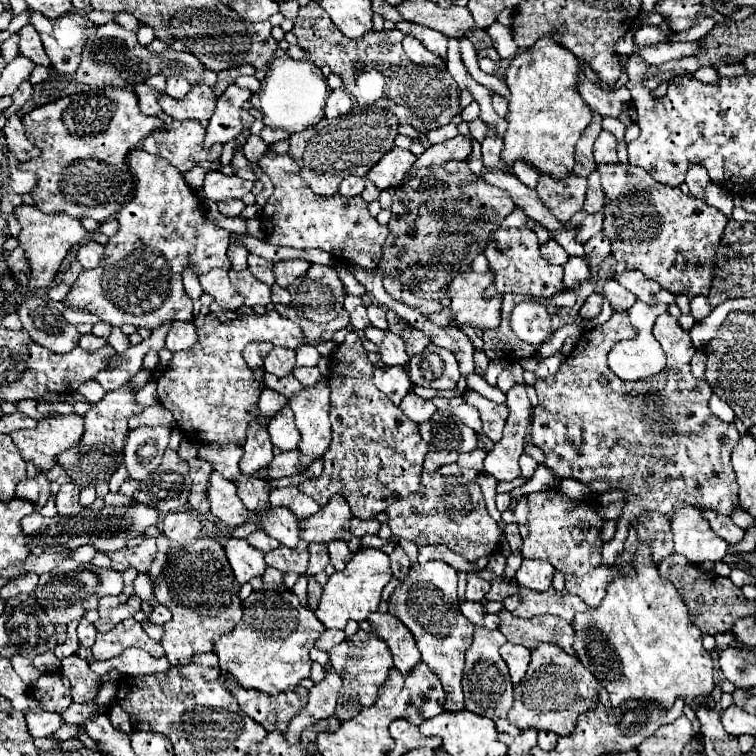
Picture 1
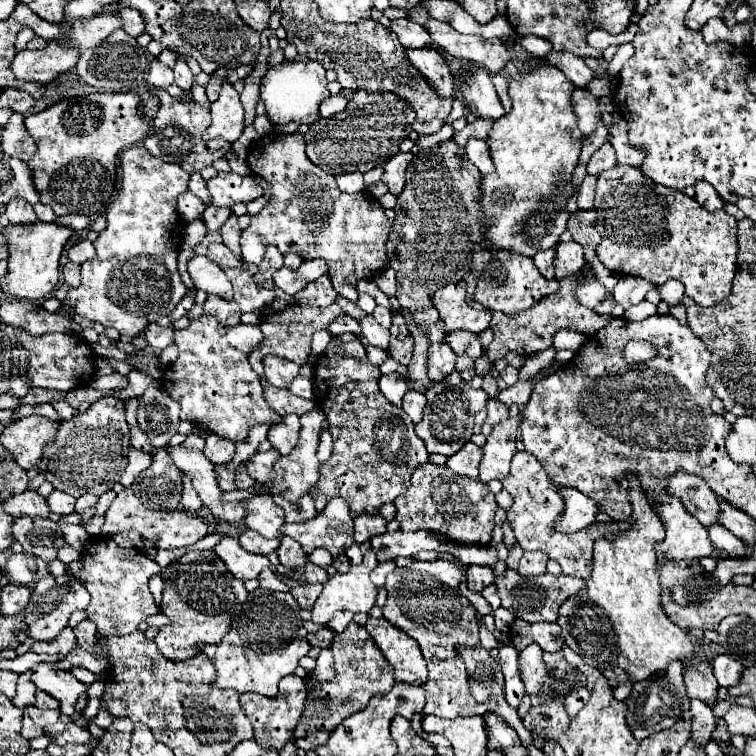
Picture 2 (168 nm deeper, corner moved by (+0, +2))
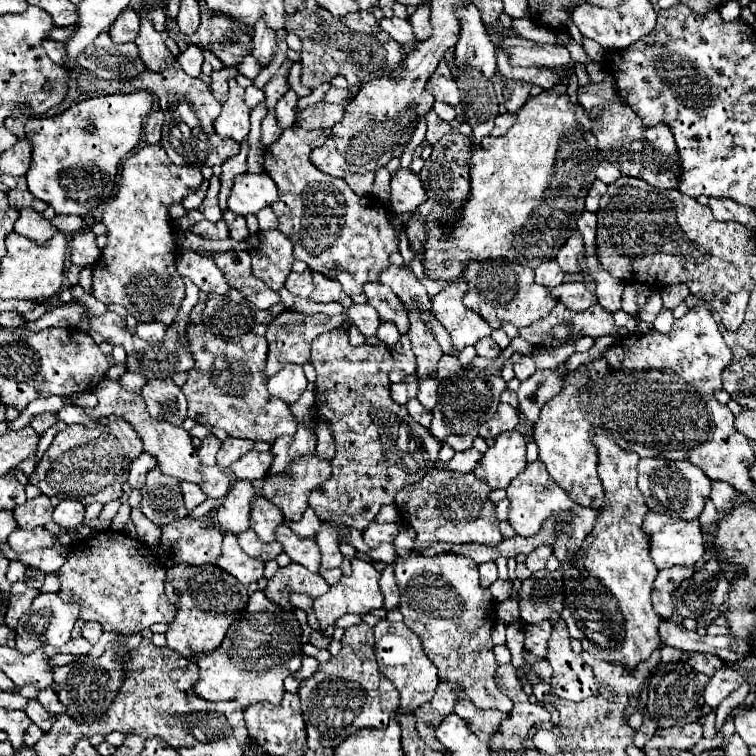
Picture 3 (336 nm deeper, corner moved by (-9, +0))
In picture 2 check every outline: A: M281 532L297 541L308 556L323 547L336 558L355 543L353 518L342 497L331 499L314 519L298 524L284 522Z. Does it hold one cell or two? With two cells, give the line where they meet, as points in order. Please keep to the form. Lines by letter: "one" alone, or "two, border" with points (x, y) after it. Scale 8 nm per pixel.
A: one

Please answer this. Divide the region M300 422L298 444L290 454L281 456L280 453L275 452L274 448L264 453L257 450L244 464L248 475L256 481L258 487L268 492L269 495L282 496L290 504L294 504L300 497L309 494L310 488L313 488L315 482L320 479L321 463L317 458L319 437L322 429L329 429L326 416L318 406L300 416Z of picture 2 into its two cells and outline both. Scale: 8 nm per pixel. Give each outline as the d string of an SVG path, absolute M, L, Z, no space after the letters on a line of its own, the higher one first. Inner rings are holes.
M315 406L309 413L300 416L300 422L298 444L296 444L290 454L280 456L275 461L273 466L274 475L262 486L263 491L268 492L269 495L282 496L290 504L294 504L300 497L309 494L310 488L313 488L315 482L320 479L321 463L317 458L319 437L322 429L329 429L326 416L324 416L322 409L319 409L318 406Z
M271 448L264 453L257 450L245 461L244 468L246 468L248 475L256 481L258 487L262 488L263 483L267 483L274 475L273 466L280 456L280 453Z

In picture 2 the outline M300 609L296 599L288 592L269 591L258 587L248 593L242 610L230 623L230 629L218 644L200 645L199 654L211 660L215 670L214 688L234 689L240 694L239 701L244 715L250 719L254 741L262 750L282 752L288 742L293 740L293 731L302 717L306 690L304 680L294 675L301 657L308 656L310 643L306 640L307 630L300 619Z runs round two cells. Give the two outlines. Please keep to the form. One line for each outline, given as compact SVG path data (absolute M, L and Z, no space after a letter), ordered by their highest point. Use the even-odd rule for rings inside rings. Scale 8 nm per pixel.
M262 587L250 591L222 641L198 648L199 654L206 656L213 664L215 678L211 685L222 690L234 689L238 694L277 697L279 682L283 677L293 675L301 657L308 656L310 651L300 609L288 591L269 591Z
M294 674L283 677L279 682L277 697L270 698L253 693L240 694L239 701L242 711L250 719L254 741L260 745L262 750L282 752L286 744L294 739L293 731L302 717L306 697L304 680Z

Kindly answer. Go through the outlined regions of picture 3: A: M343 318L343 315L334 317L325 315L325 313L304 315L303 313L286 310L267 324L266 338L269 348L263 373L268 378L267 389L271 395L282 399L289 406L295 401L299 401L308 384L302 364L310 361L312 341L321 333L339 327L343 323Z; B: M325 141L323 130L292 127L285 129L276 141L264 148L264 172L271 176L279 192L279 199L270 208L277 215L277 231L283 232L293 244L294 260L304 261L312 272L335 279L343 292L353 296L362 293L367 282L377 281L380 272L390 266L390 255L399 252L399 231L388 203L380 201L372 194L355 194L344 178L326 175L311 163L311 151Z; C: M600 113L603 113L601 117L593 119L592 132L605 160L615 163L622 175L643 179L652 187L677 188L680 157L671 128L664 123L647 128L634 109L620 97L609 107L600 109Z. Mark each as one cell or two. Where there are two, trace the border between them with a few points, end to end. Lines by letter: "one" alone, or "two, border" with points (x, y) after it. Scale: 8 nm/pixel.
A: two, border (301, 365), (294, 362), (285, 362), (268, 378)
B: one
C: one

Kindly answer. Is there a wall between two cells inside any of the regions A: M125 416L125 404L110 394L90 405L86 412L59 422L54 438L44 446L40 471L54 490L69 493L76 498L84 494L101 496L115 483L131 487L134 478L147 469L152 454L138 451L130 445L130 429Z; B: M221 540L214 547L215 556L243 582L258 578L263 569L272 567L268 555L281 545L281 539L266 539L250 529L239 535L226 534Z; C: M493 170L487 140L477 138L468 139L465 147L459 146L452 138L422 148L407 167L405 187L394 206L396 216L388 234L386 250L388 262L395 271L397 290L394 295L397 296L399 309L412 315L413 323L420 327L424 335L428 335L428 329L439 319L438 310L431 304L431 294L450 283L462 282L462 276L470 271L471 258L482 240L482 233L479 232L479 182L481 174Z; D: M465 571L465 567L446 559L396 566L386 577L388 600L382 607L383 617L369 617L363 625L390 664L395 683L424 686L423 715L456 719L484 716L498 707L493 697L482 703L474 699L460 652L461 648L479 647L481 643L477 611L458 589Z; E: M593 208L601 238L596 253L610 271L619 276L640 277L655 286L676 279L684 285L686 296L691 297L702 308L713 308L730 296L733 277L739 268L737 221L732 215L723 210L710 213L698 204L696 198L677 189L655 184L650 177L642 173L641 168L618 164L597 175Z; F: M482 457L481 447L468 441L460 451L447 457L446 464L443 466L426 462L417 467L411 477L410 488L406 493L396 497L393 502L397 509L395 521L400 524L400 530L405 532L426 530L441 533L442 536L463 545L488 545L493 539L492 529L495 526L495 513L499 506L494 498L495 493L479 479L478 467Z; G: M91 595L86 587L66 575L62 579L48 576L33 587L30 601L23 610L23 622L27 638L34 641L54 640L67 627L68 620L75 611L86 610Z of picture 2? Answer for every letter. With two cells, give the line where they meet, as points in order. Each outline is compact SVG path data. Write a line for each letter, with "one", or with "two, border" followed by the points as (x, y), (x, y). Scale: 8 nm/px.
A: two, border (130, 445), (127, 448), (127, 464), (119, 481)
B: two, border (237, 535), (238, 543), (247, 552), (267, 556)
C: two, border (465, 147), (464, 152), (467, 158), (481, 173)
D: two, border (383, 617), (417, 643), (428, 671), (424, 686)
E: one
F: two, border (446, 464), (449, 469), (457, 474), (478, 478)
G: one

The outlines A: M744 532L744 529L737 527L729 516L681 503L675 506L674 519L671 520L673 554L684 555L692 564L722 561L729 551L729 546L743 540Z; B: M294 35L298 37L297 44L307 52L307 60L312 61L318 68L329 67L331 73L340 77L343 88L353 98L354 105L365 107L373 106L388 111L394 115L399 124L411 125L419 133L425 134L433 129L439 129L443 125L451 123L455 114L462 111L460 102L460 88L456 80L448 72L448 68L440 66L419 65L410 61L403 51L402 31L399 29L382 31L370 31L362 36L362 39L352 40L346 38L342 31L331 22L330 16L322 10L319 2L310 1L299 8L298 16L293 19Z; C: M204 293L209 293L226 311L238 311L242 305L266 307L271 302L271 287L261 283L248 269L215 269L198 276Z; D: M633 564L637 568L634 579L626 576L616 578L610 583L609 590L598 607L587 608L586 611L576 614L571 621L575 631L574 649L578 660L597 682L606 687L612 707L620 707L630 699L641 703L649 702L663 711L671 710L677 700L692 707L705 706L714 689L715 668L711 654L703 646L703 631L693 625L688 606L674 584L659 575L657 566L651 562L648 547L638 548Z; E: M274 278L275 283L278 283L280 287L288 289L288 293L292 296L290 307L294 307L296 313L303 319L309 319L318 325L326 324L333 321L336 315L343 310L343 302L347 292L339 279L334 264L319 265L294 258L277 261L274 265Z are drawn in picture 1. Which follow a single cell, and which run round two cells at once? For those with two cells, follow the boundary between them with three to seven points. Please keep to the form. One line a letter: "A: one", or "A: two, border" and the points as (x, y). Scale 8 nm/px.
A: two, border (703, 510), (702, 514), (709, 526), (729, 545)
B: one
C: two, border (229, 270), (228, 278), (243, 294), (244, 303)
D: one
E: two, border (311, 263), (304, 274), (298, 276), (286, 287)

